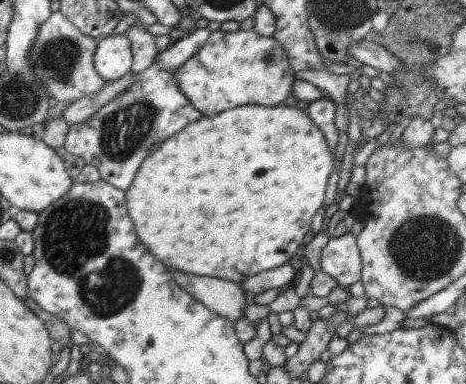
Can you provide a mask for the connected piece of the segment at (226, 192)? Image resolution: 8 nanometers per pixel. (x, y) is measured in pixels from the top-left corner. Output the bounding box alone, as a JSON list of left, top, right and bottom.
[126,104,336,284]

